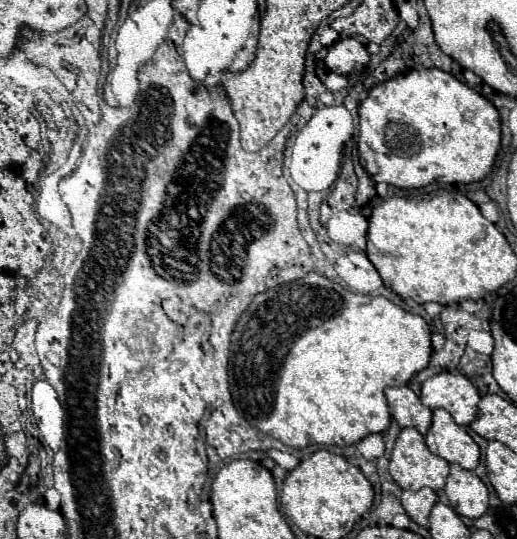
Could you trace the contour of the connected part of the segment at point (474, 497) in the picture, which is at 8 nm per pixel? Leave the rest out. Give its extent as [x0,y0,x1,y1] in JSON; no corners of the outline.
[444,463,488,519]

